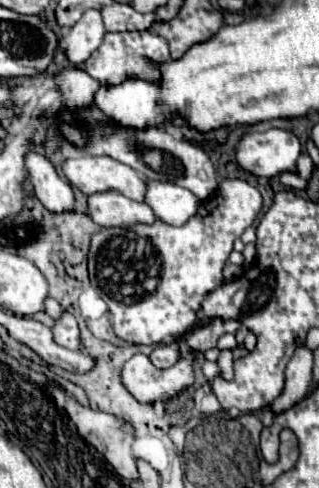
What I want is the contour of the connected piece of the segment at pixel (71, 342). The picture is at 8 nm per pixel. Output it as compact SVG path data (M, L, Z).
M64 311L62 317L56 321L52 333L54 333L54 341L56 341L58 345L66 347L66 349L78 351L78 349L84 347L84 345L82 345L82 339L80 339L78 323L76 323L76 319L74 319L68 311Z

